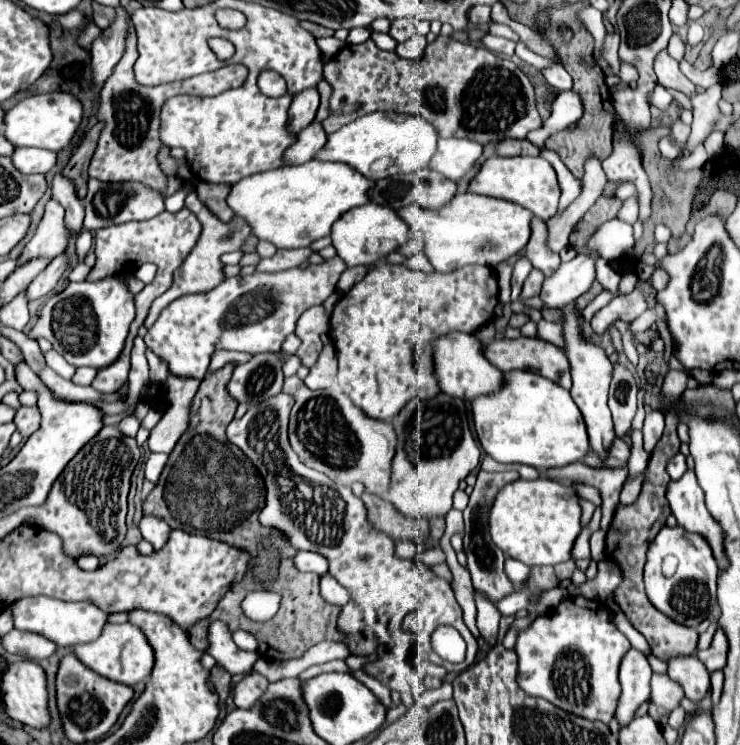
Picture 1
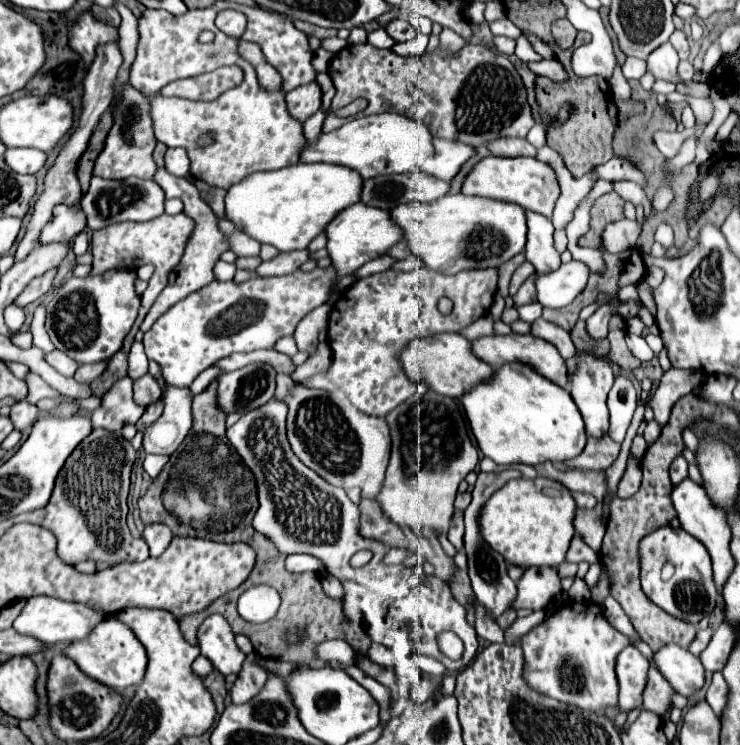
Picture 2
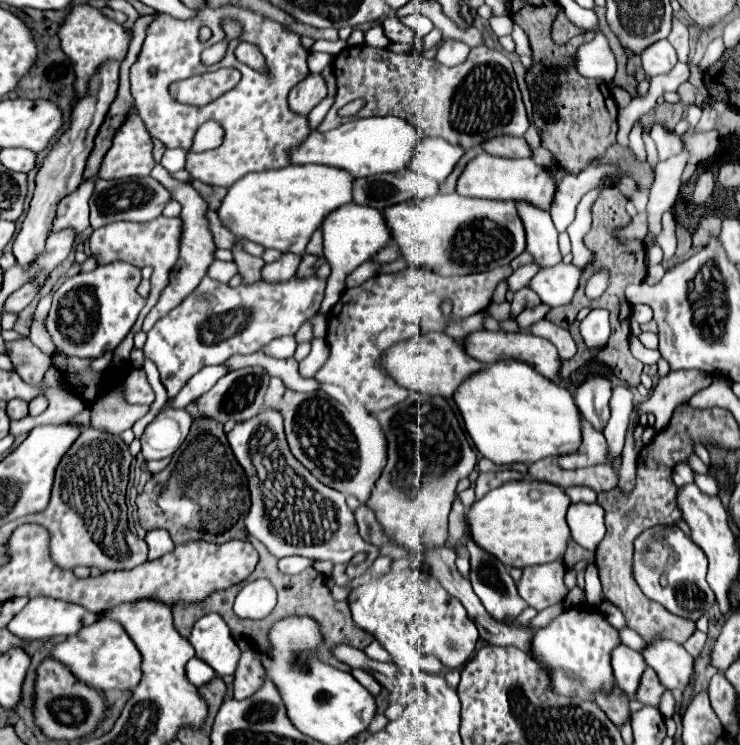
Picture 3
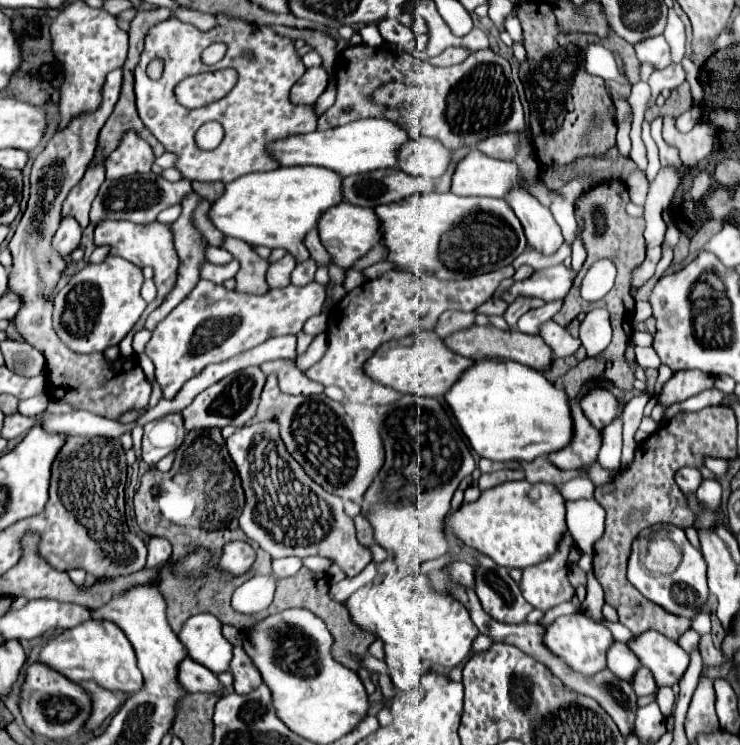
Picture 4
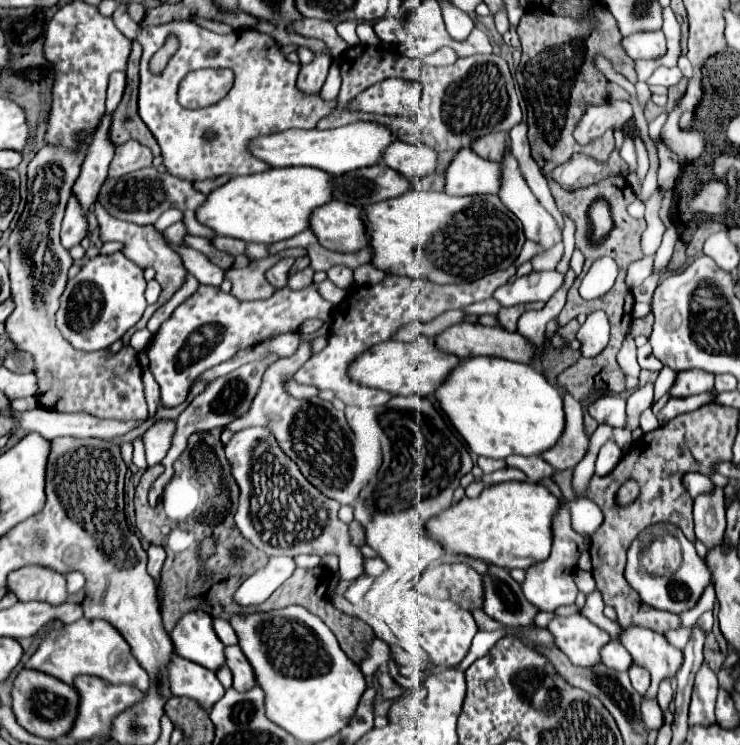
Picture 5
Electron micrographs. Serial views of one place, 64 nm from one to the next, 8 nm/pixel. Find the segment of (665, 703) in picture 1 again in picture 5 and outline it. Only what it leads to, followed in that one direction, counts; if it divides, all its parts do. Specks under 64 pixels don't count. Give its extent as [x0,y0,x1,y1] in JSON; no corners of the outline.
[628,664,650,696]

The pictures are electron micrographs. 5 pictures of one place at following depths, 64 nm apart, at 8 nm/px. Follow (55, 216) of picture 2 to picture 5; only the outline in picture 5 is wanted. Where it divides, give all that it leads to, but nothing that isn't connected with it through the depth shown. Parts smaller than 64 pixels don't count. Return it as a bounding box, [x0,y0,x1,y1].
[72,114,114,212]

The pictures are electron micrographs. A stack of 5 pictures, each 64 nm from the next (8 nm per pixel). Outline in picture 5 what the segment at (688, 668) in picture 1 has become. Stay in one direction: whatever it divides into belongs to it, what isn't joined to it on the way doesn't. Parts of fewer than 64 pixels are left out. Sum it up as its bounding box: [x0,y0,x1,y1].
[620,628,684,698]

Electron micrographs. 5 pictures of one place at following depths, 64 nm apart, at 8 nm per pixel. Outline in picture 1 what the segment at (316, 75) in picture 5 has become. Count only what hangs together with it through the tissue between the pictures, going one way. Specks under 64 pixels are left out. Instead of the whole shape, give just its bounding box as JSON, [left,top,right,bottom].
[288,88,320,136]

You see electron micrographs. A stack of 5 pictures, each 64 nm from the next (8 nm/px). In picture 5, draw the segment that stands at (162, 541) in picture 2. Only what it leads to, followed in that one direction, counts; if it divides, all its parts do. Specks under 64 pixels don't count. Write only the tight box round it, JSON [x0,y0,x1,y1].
[148,546,166,582]

